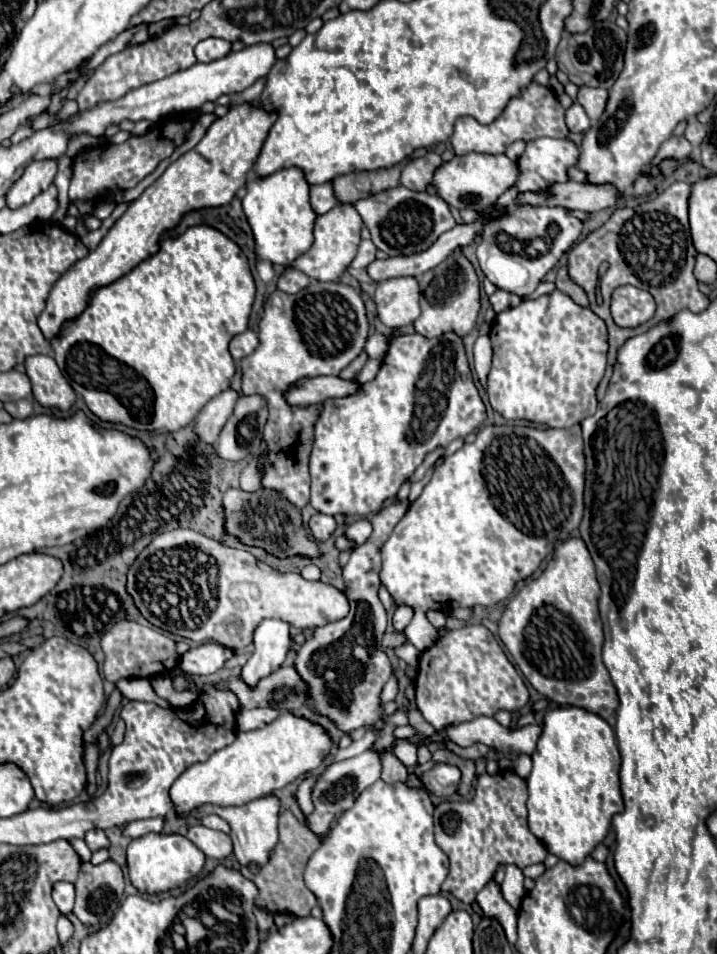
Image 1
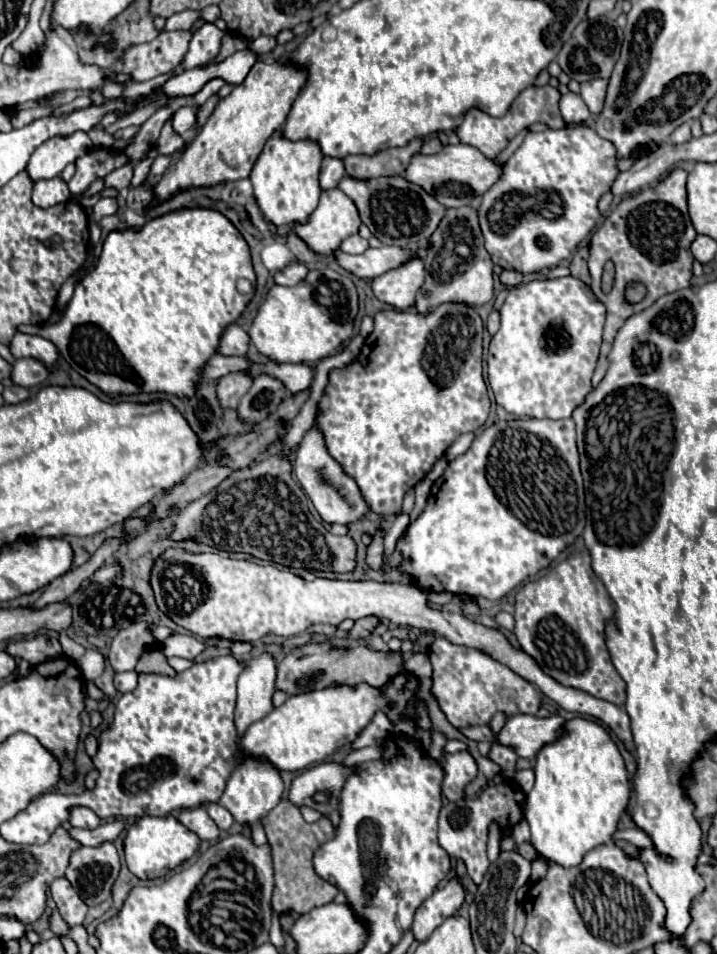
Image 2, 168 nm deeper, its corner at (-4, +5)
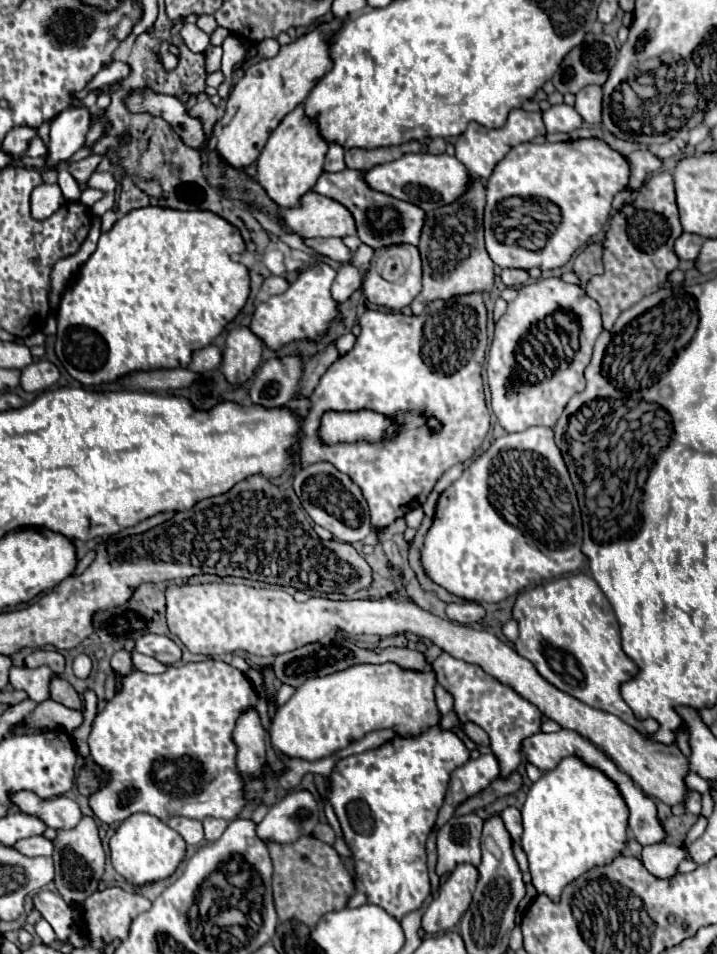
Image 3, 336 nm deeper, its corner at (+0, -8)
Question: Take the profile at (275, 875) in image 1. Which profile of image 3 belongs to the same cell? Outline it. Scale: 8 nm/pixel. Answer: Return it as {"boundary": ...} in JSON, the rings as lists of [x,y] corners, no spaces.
{"boundary":[[[301,836],[297,842],[285,846],[269,844],[269,854],[273,860],[273,898],[281,922],[297,918],[309,928],[315,928],[323,914],[345,908],[357,892],[337,850],[313,836]]]}

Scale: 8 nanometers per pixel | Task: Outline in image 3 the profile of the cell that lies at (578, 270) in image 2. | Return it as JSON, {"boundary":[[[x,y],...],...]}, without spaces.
{"boundary":[[[589,244],[585,250],[581,250],[573,262],[573,270],[581,280],[581,286],[585,286],[589,282],[591,276],[601,274],[603,272],[603,262],[601,262],[601,252],[603,246],[601,244]]]}

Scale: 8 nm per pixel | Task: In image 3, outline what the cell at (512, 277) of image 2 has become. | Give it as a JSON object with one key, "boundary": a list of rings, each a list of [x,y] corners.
{"boundary":[[[503,270],[501,272],[501,280],[503,280],[505,286],[519,288],[519,286],[529,282],[529,272],[527,270]]]}

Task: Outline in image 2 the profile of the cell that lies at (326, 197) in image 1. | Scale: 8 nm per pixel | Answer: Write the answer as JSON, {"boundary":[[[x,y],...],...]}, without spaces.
{"boundary":[[[325,157],[325,159],[323,159],[323,165],[321,165],[321,177],[319,177],[321,189],[323,189],[323,191],[335,189],[343,177],[345,177],[343,161],[341,161],[341,159]]]}

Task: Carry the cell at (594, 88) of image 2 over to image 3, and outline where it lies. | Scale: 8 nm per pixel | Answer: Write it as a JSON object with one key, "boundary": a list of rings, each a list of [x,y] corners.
{"boundary":[[[585,86],[575,94],[575,110],[587,124],[601,124],[601,86]]]}

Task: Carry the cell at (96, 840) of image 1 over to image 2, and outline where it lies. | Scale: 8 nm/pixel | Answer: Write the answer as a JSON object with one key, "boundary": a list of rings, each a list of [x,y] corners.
{"boundary":[[[75,807],[71,811],[71,825],[79,829],[97,829],[101,825],[101,819],[87,807]]]}

